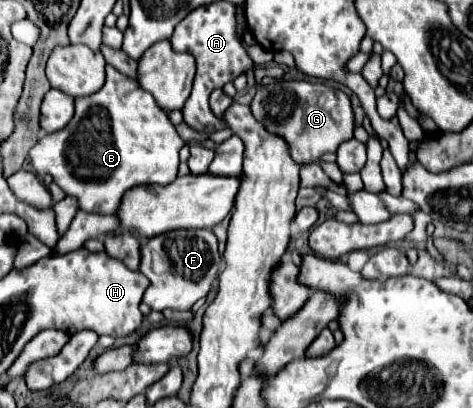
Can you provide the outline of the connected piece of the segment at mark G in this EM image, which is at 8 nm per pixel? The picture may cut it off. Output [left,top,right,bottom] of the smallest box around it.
[251,81,353,163]

